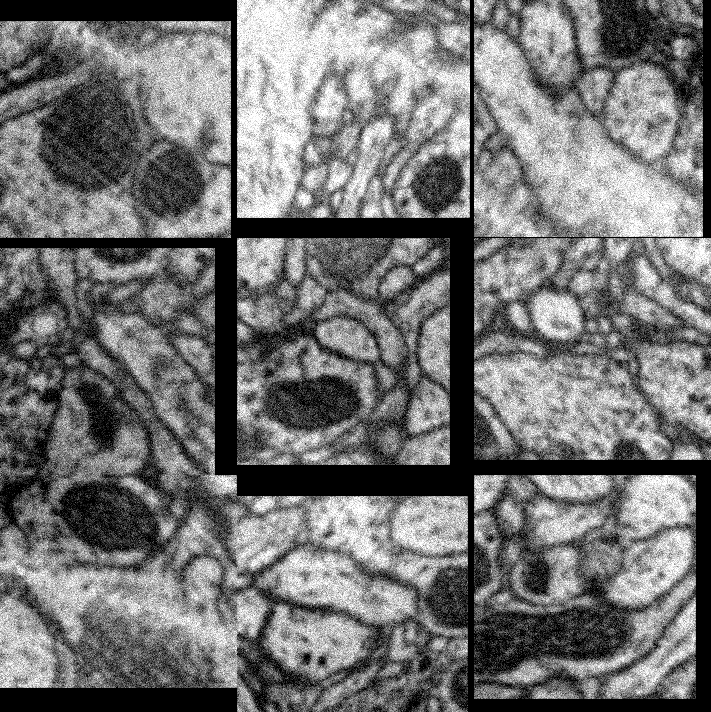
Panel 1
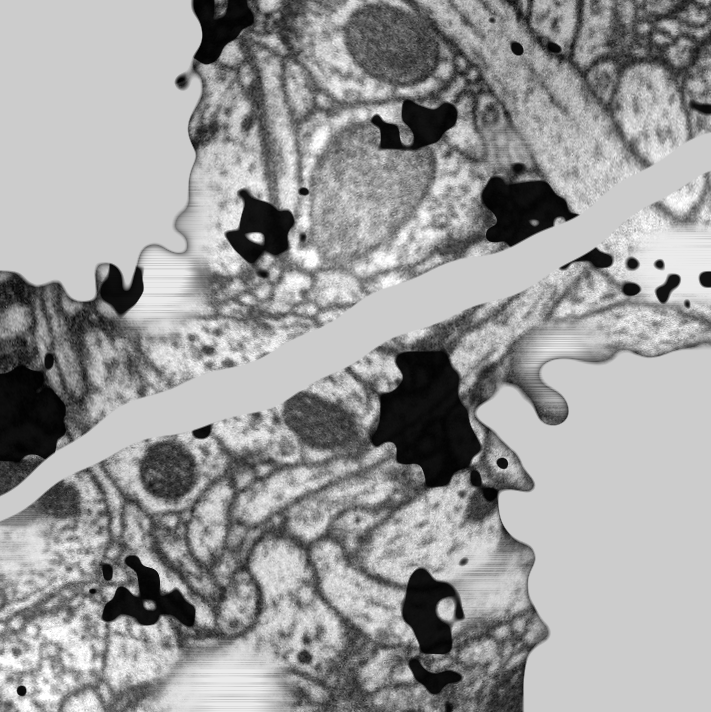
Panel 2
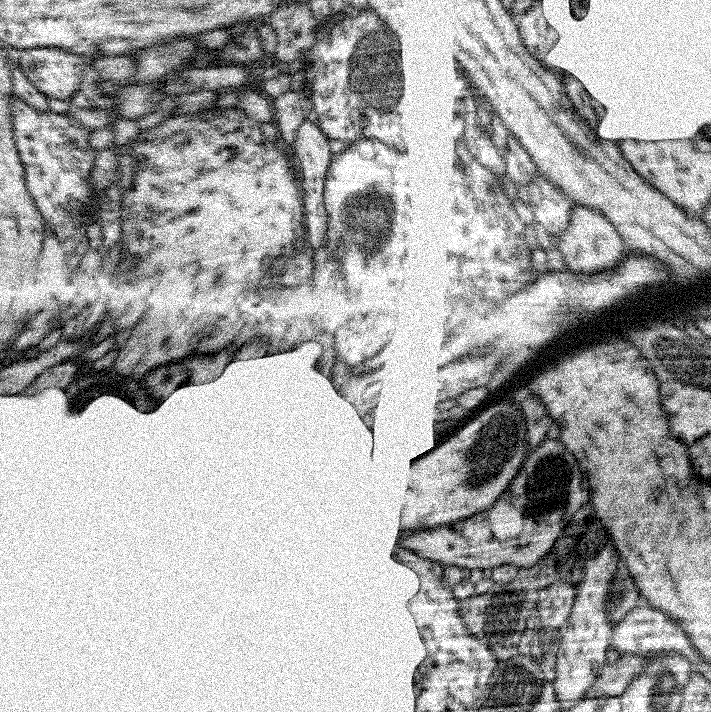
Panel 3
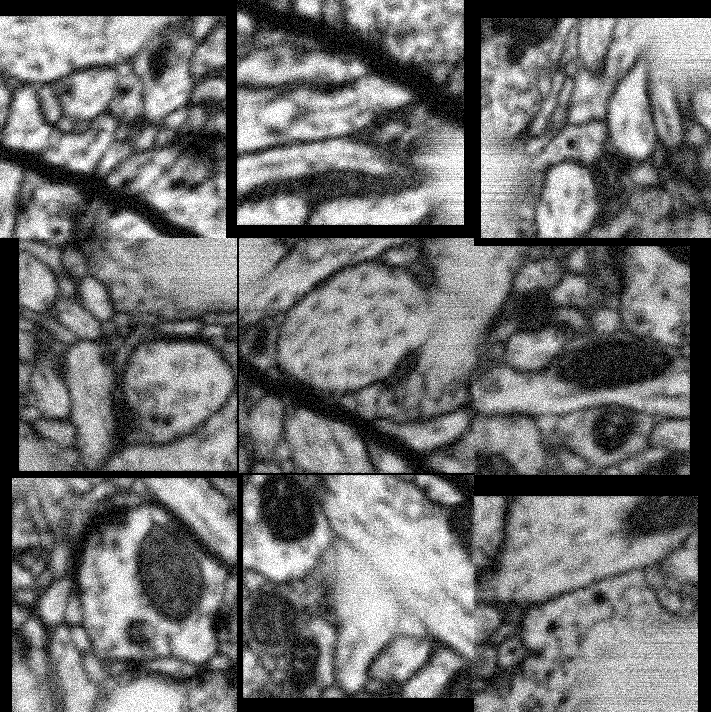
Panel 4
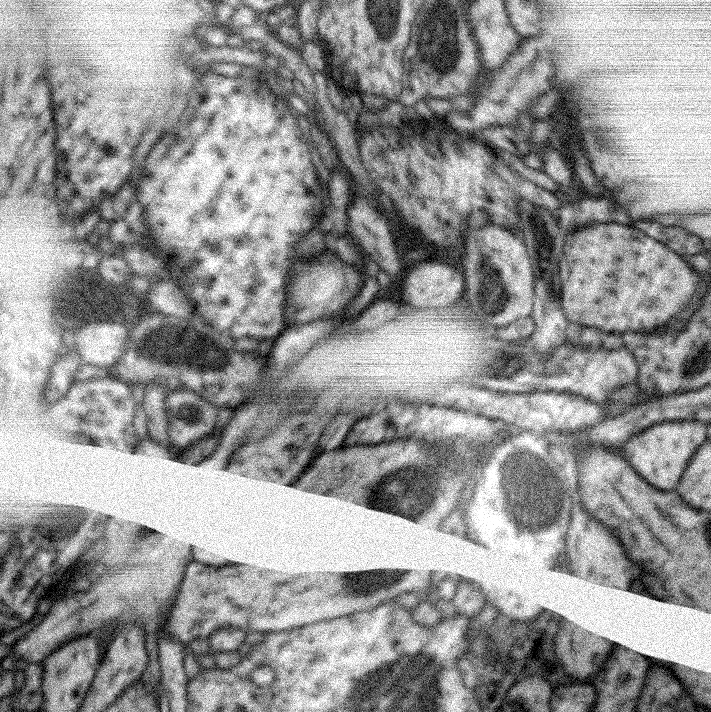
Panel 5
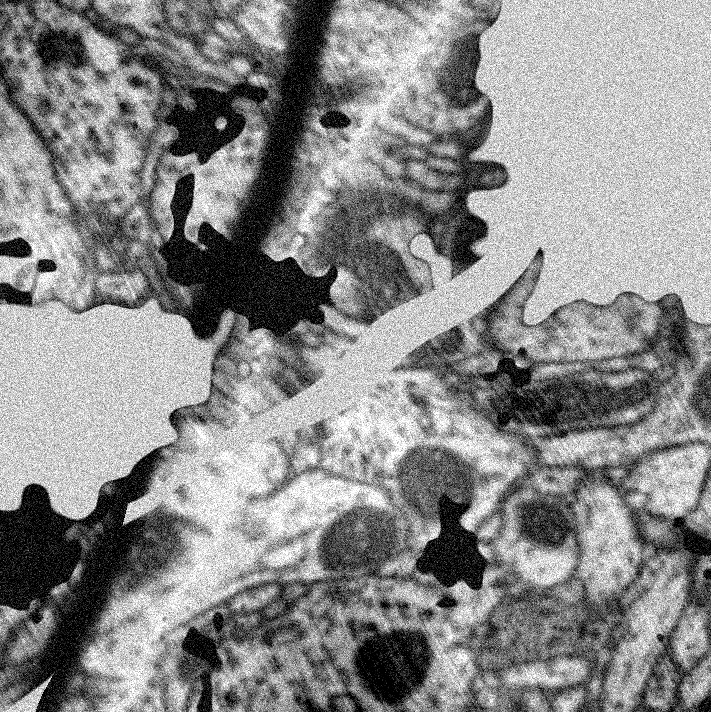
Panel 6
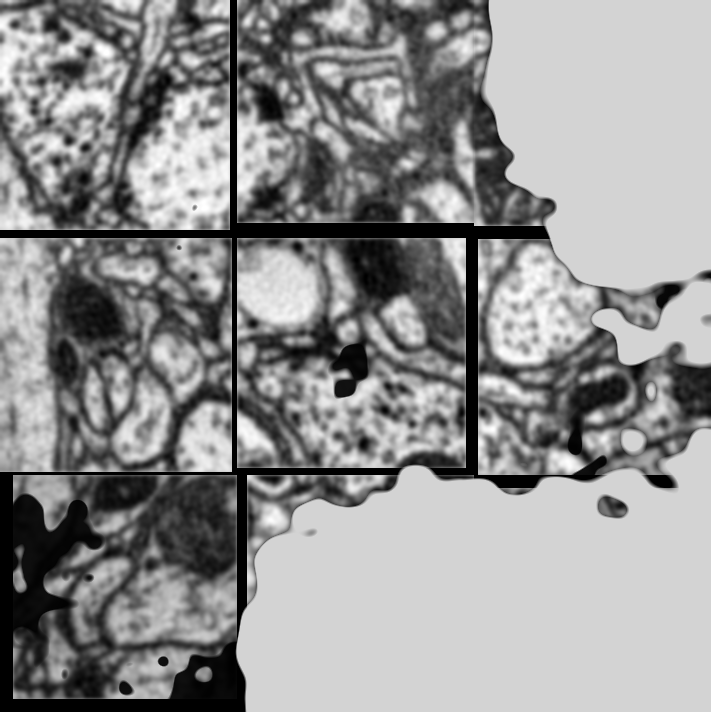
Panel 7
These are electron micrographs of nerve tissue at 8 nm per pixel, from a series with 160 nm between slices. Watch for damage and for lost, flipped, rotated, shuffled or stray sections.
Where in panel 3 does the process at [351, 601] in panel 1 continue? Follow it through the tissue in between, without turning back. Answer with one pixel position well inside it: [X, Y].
[529, 519]

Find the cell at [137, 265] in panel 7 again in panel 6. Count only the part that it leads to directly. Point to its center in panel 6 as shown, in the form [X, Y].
[130, 287]

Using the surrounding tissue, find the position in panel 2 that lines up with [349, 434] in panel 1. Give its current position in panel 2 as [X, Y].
[369, 472]

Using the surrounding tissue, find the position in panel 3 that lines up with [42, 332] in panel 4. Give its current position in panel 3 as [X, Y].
[542, 82]

